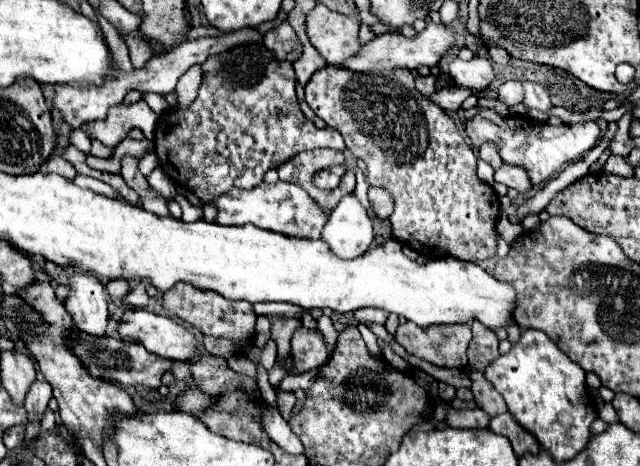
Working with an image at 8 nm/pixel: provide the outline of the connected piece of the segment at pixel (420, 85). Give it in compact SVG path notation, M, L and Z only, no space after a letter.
M428 75L428 77L416 77L416 89L422 95L432 95L436 91L436 77Z

